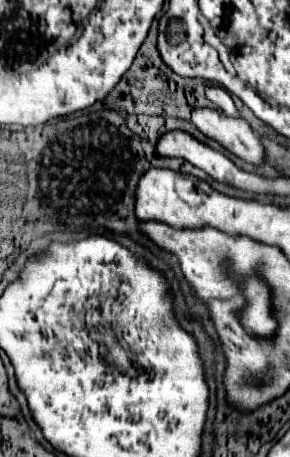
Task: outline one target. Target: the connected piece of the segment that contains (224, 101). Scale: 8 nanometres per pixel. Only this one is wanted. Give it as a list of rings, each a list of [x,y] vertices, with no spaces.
[[[206,87],[206,97],[208,97],[224,115],[228,115],[228,117],[240,117],[240,113],[238,113],[232,97],[230,97],[224,89],[220,89],[220,87]]]

